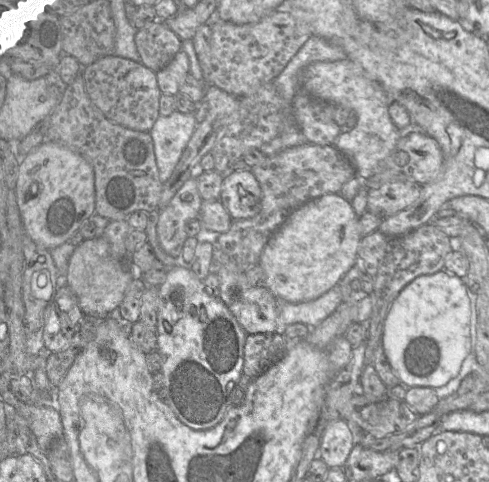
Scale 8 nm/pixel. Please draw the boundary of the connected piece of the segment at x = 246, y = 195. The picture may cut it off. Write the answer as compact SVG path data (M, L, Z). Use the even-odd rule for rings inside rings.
M231 171L223 177L219 200L232 219L254 217L261 207L261 188L252 171Z

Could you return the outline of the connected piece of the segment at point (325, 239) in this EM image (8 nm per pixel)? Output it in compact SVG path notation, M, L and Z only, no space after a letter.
M336 193L311 199L294 209L262 251L259 264L263 269L263 285L277 300L290 303L317 299L336 286L345 273L359 262L357 250L363 236L359 232L358 218L351 202Z

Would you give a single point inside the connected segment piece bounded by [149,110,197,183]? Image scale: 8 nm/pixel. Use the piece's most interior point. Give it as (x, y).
(171, 134)

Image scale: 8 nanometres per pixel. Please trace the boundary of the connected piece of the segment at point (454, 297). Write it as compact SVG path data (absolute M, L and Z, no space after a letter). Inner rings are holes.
M442 269L434 274L416 277L400 291L391 304L380 342L391 367L406 388L437 389L458 376L463 361L473 352L468 294L471 296L463 278Z

